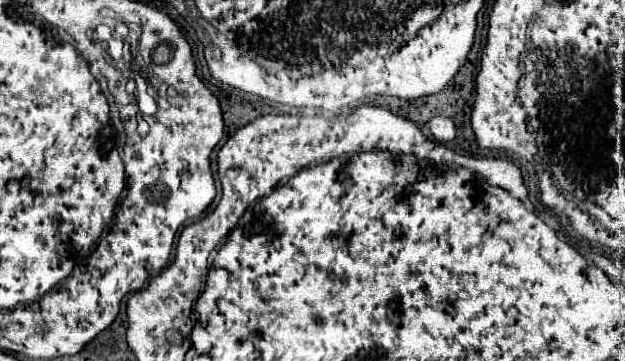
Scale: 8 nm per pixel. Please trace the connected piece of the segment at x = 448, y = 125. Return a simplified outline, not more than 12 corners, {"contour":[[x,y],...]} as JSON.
{"contour":[[433,117],[429,131],[443,144],[455,139],[455,123],[449,117]]}

